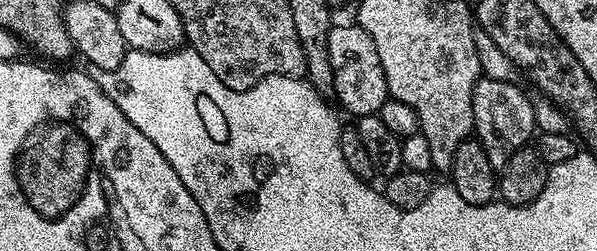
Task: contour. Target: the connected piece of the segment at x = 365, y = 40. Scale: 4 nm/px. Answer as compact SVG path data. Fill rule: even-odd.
M333 24L331 31L328 33L328 50L330 51L330 63L334 66L334 87L336 88L335 100L341 101L350 112L353 118L371 117L379 114L380 108L390 100L388 88L386 87L386 75L382 71L382 63L378 59L378 51L374 51L374 43L370 35L361 29L359 24L352 25Z

